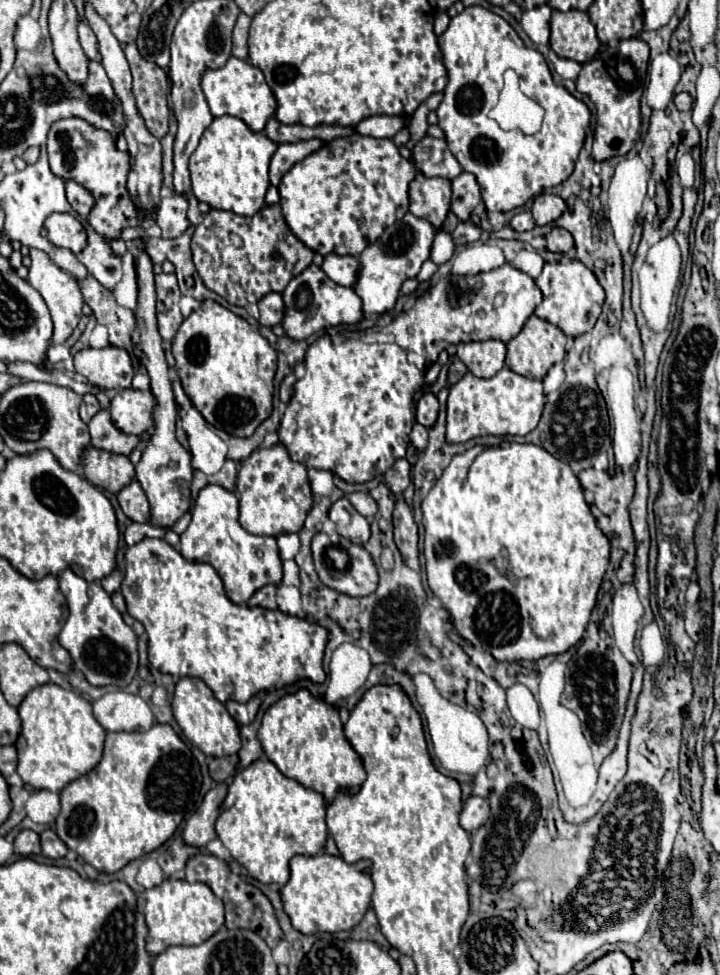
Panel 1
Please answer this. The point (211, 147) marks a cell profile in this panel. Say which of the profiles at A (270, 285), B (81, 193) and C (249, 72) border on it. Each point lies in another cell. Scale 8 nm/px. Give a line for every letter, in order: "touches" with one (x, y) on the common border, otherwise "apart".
A: touches (238, 213)
B: apart
C: touches (242, 120)

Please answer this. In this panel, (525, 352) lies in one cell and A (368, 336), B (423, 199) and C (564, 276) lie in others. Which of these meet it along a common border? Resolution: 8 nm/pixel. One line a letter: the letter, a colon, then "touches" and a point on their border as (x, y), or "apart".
A: touches (521, 328)
B: apart
C: touches (553, 325)

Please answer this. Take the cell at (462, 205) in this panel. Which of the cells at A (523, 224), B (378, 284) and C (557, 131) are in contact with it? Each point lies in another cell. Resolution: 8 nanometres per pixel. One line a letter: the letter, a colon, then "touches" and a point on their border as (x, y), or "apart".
A: apart
B: apart
C: touches (476, 182)

